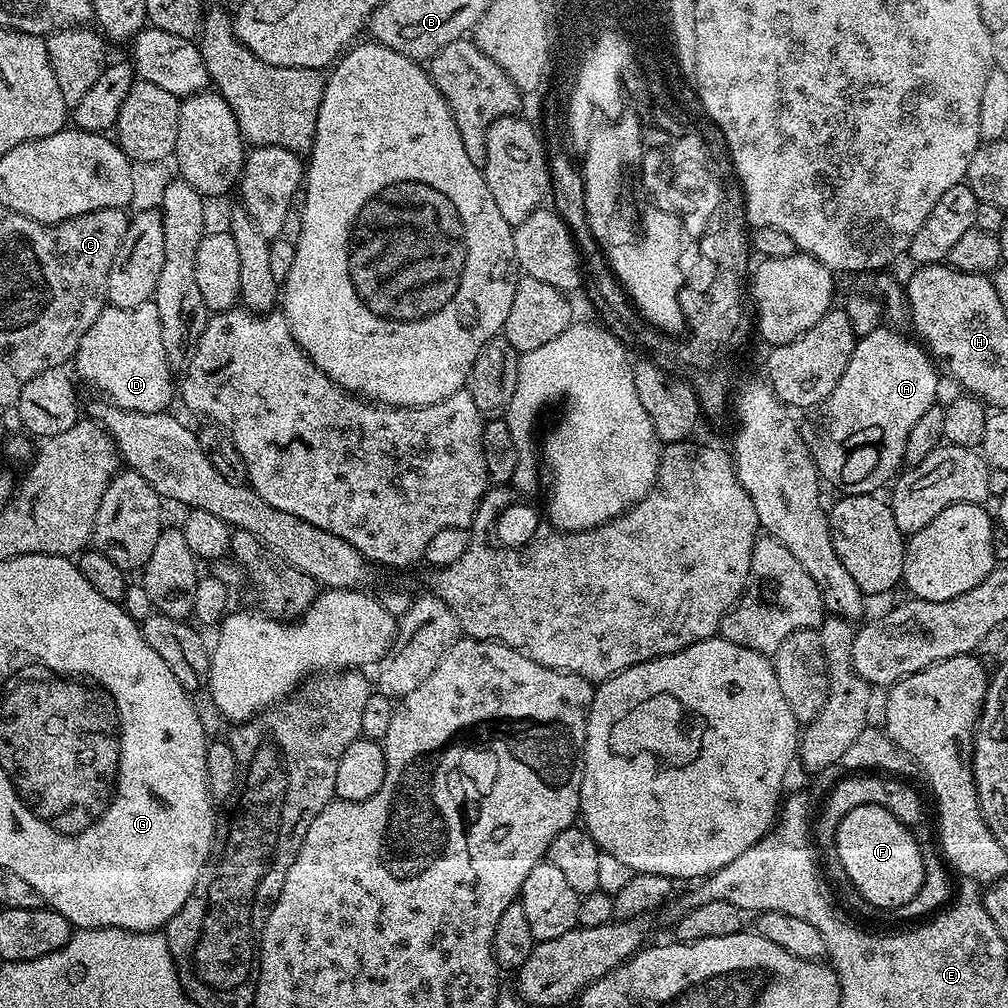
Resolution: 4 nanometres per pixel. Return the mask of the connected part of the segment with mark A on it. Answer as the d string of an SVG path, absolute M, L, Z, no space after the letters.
M888 326L859 337L854 354L850 354L850 363L842 378L838 378L838 386L834 386L828 397L811 409L809 416L812 417L802 424L800 433L814 458L816 469L827 483L829 480L834 487L841 488L841 493L849 496L879 493L879 488L884 483L887 485L901 471L906 438L910 438L914 422L918 422L918 418L922 418L922 414L937 403L937 365L933 357L919 343L916 344L907 340L900 330Z

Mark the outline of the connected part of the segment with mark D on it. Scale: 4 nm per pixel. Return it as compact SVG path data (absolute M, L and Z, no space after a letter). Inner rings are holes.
M152 300L133 308L105 306L94 318L94 326L82 334L75 364L75 375L97 388L116 408L154 414L165 411L172 396L174 400L174 369L162 346L162 322L158 322L158 306Z

